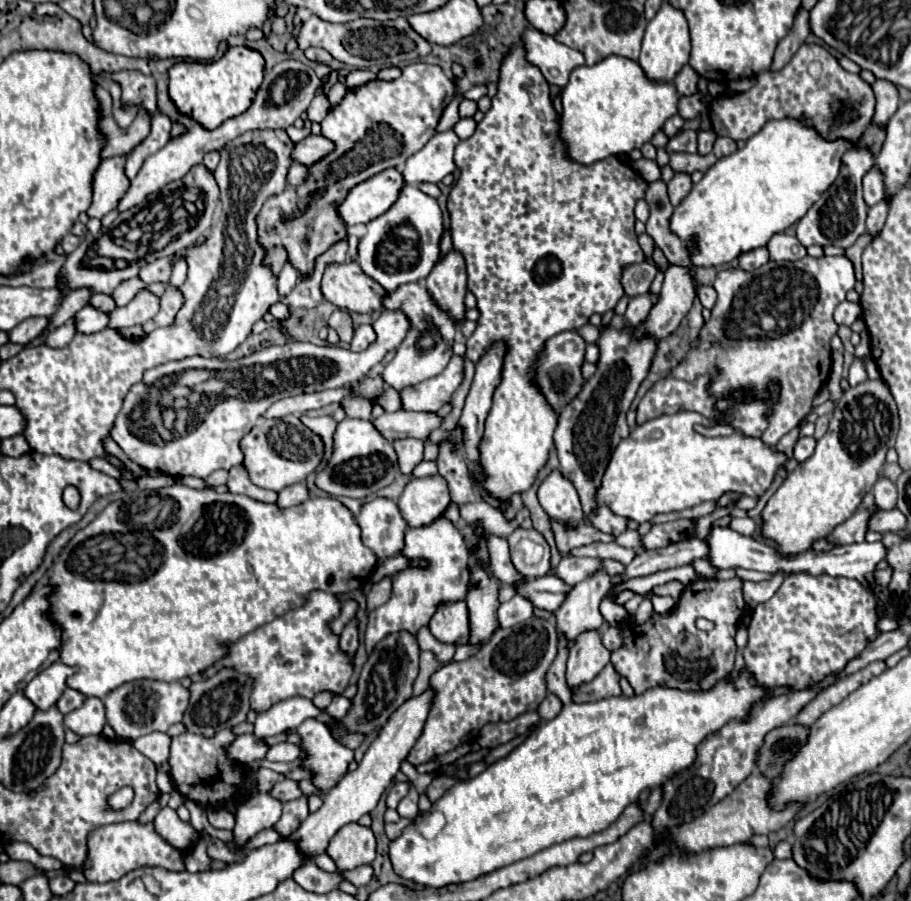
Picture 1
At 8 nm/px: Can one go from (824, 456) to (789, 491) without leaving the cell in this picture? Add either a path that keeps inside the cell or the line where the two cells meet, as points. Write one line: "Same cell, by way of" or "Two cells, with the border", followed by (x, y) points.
Same cell, by way of (815, 479)

